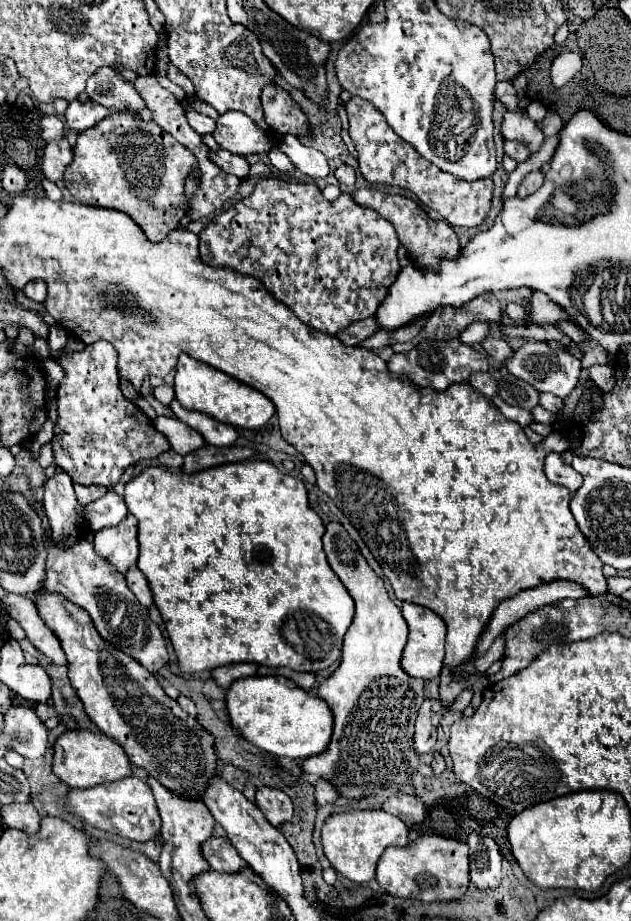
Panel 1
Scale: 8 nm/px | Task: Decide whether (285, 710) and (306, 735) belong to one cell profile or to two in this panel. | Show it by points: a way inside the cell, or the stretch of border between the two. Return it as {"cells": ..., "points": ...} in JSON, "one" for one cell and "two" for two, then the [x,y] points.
{"cells":"one","points":[[295,723]]}

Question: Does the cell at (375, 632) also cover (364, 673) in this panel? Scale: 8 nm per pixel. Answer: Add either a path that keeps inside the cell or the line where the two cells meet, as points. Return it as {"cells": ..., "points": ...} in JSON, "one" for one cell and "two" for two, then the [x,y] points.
{"cells":"one","points":[[368,654]]}

